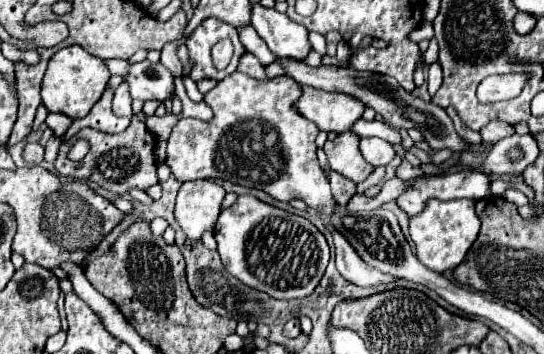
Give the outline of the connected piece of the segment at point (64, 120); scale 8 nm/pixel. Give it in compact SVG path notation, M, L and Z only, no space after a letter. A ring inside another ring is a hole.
M48 114L48 118L46 118L46 124L48 124L48 128L54 132L54 136L62 136L68 128L70 128L70 124L72 124L72 120L66 116L66 114Z

